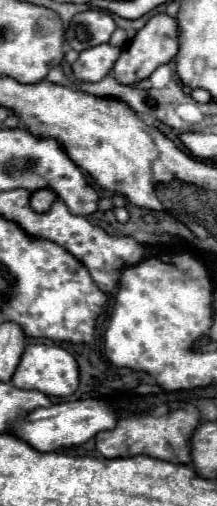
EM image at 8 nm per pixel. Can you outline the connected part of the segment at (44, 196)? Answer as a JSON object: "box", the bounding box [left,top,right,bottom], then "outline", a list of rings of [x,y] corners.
{"box":[30,188,56,214],"outline":[[[44,188],[44,190],[38,190],[38,192],[32,194],[30,206],[32,206],[34,212],[40,212],[40,214],[42,214],[42,212],[48,212],[48,210],[52,208],[54,200],[56,200],[56,194],[50,192],[48,188]]]}

